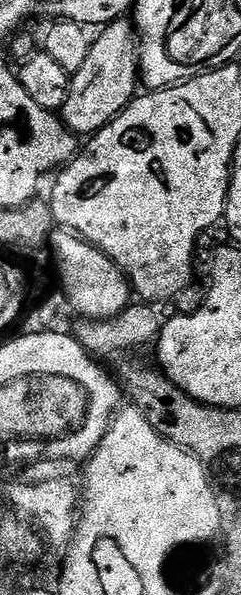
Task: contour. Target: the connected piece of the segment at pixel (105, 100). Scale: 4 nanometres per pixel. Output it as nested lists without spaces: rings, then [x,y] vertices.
[[[132,20],[112,21],[96,34],[90,44],[87,63],[72,74],[69,82],[67,103],[59,111],[59,116],[75,135],[98,133],[107,123],[111,123],[128,107],[139,88],[139,38]]]

